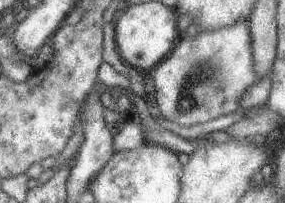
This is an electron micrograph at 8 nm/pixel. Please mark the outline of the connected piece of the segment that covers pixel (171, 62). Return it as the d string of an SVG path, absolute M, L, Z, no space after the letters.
M238 19L235 24L199 32L193 39L181 39L175 45L148 74L153 80L159 117L183 127L203 123L233 113L241 94L255 85L248 20Z

